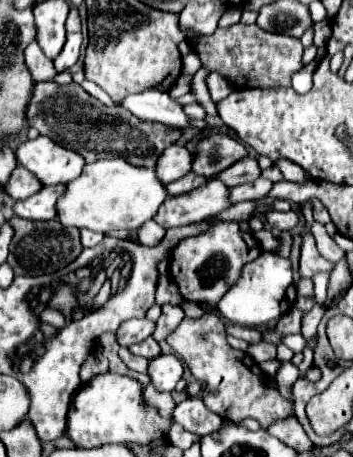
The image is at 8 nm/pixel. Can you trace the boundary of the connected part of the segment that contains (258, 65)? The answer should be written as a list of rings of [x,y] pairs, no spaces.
[[[236,23],[226,29],[218,27],[214,35],[198,37],[198,49],[206,45],[206,67],[208,71],[216,71],[224,75],[236,89],[278,89],[290,87],[292,75],[298,73],[302,63],[304,47],[296,37],[284,37],[278,33],[268,33],[258,25]]]

